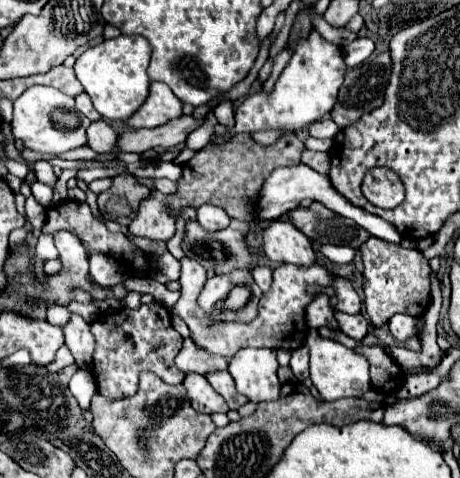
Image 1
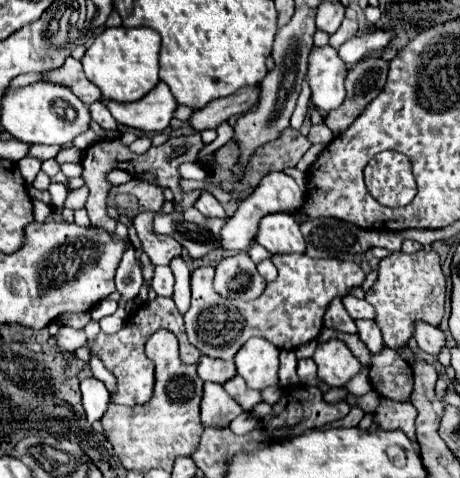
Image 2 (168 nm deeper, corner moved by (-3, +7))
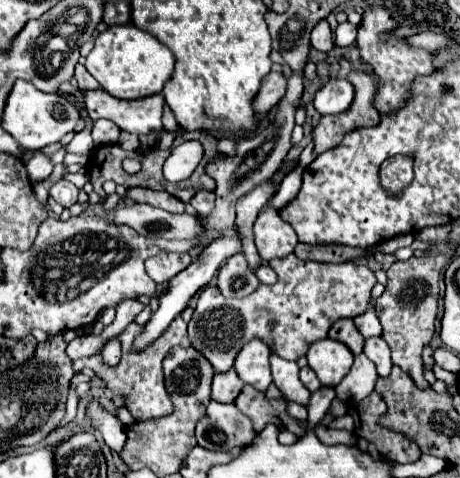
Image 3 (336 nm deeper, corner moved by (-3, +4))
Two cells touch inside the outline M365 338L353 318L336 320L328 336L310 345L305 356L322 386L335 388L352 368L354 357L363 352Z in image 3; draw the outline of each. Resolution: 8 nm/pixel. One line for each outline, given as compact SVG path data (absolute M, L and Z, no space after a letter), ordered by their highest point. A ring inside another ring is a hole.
M342 318L336 320L329 327L328 337L335 341L341 341L345 346L349 347L354 356L363 352L365 338L358 331L353 318Z
M326 336L317 343L310 345L305 356L307 363L314 370L322 386L335 388L342 382L354 362L354 355L341 341Z

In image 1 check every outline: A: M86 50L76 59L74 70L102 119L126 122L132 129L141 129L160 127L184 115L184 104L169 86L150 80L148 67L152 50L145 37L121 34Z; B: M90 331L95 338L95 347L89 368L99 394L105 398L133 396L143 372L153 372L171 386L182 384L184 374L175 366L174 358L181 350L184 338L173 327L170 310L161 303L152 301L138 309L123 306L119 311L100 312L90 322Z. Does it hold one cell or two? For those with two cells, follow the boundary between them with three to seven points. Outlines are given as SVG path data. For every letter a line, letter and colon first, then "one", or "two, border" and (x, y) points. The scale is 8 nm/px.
A: two, border (151, 82), (146, 99), (125, 121)
B: one

